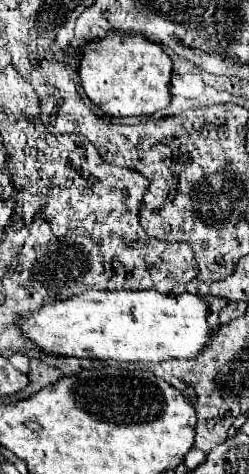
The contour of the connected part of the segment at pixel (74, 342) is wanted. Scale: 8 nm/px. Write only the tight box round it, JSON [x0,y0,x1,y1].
[20,290,214,362]

